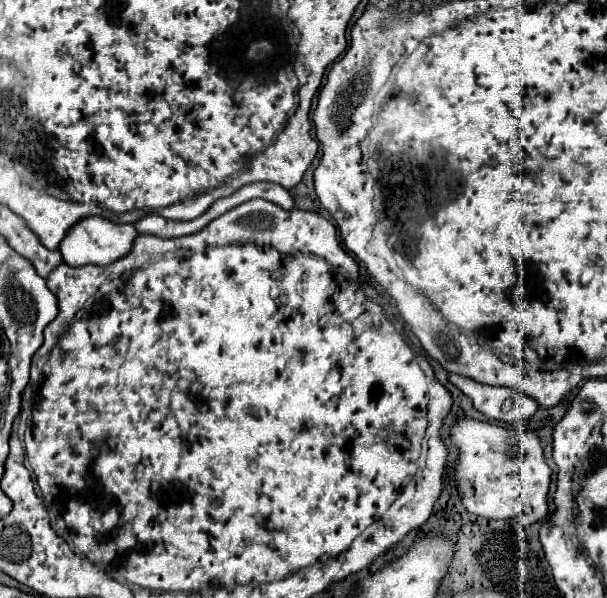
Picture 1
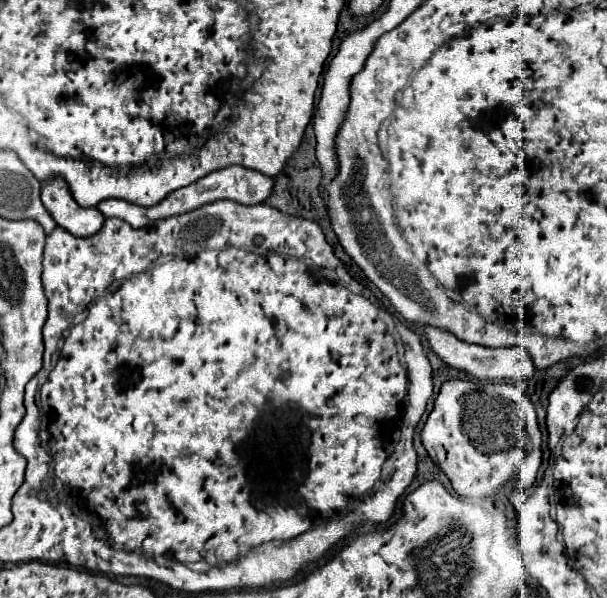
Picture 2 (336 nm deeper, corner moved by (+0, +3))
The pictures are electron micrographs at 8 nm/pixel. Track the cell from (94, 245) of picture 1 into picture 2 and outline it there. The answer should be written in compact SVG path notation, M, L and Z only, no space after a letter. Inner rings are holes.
M52 177L52 179L44 181L40 185L40 195L42 195L44 207L50 211L54 221L60 227L64 227L66 231L70 231L72 235L88 237L88 235L100 231L100 227L104 223L104 215L96 207L92 207L92 209L80 207L72 199L64 179Z

